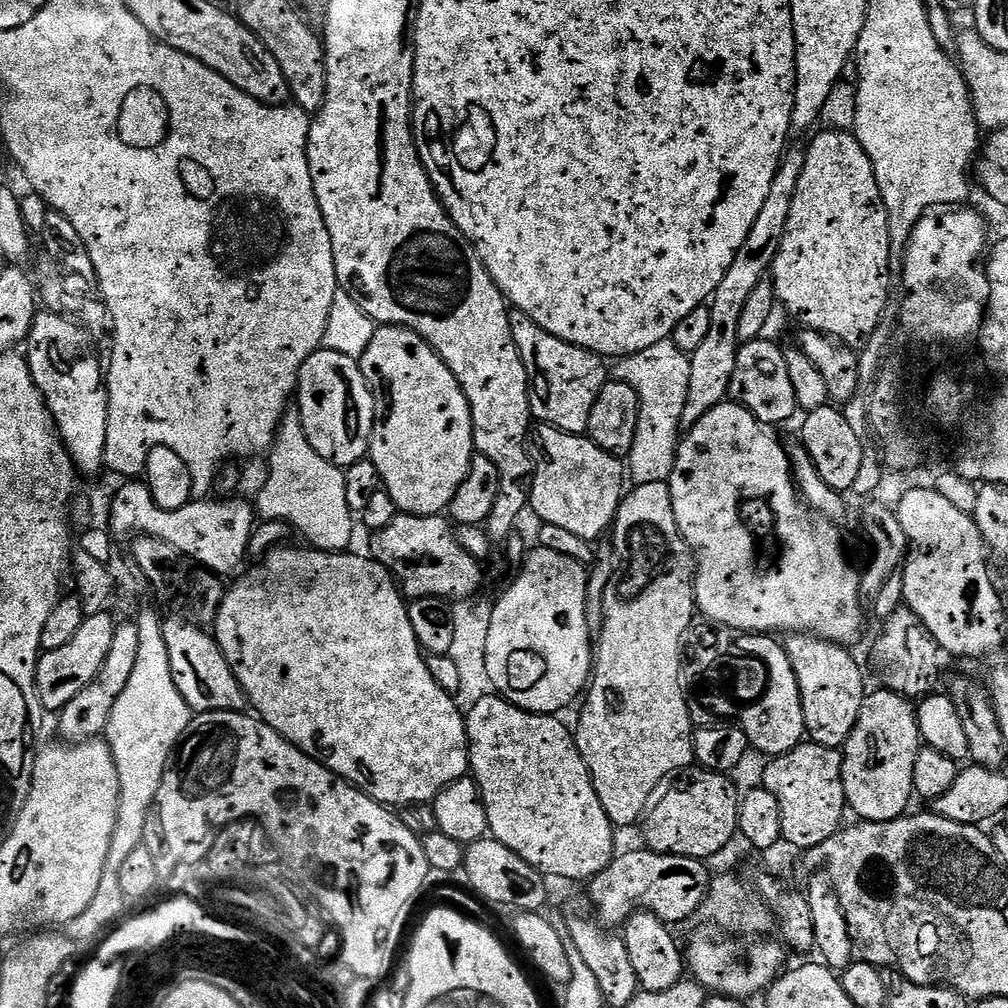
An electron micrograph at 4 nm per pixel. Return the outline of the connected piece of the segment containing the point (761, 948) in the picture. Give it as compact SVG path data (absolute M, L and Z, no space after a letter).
M696 936L686 944L686 968L691 979L712 994L733 996L748 1000L759 994L767 993L768 987L776 977L785 971L784 952L786 948L779 939L760 938L757 944L743 944L740 938L715 940L712 936Z

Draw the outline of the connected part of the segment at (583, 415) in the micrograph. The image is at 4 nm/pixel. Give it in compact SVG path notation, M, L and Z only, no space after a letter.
M509 311L510 330L518 346L518 354L528 375L528 407L533 421L548 424L563 432L587 433L590 410L602 394L602 386L608 383L610 372L604 369L605 357L574 346L562 338L554 338L542 326L538 326L526 314Z

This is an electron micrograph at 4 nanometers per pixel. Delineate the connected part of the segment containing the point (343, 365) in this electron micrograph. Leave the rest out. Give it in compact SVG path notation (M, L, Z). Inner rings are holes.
M320 347L306 362L300 371L300 383L298 385L298 411L300 421L306 430L306 438L310 438L310 446L339 468L348 468L354 462L365 459L369 455L372 442L372 427L376 421L376 403L372 397L372 387L366 382L359 363L351 360L346 354L338 354L334 350Z

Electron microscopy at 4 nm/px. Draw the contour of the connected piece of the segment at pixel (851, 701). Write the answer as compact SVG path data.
M792 634L787 637L786 647L790 666L798 678L807 739L827 748L843 749L856 728L866 695L864 676L855 658L848 653L851 651L845 645L832 644L820 636Z

